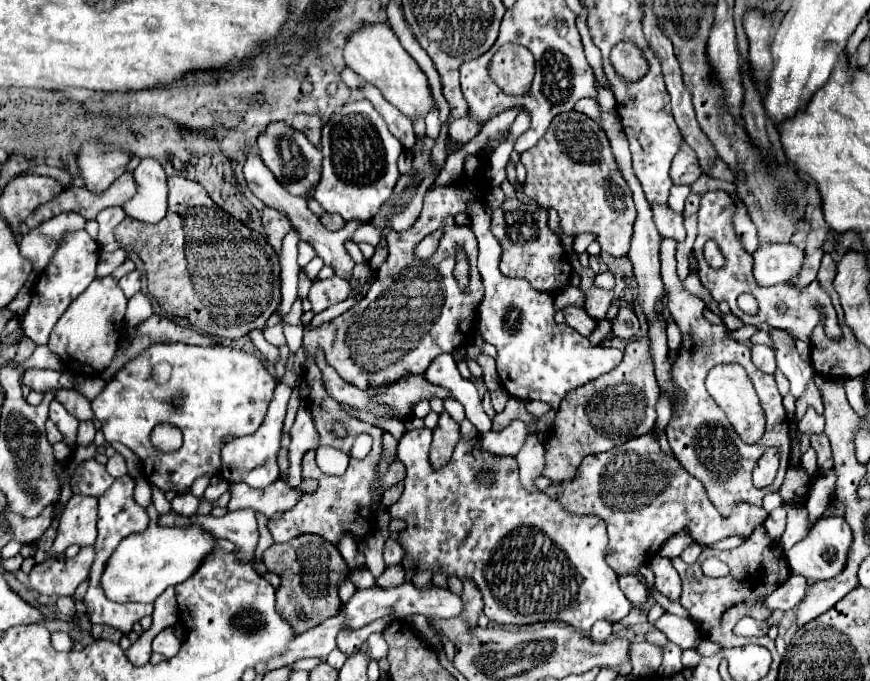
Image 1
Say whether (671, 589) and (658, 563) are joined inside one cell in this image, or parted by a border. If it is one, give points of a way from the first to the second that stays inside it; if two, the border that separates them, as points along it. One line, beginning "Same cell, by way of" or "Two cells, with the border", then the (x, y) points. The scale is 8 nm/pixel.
Same cell, by way of (673, 578)

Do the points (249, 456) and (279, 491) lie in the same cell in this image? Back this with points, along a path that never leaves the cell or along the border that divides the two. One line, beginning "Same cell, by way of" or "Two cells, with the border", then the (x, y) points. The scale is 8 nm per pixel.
Two cells, with the border (230, 485), (245, 482), (252, 488), (265, 488), (280, 478)

